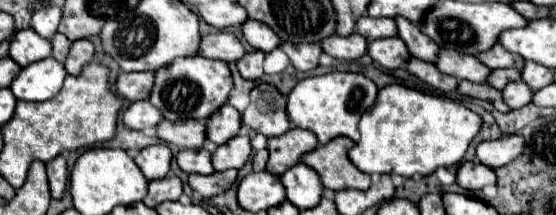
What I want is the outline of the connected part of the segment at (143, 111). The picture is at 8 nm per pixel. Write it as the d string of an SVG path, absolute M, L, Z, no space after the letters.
M135 101L123 113L123 123L129 129L139 129L139 131L147 127L155 127L161 119L163 115L159 115L159 109L149 101Z

